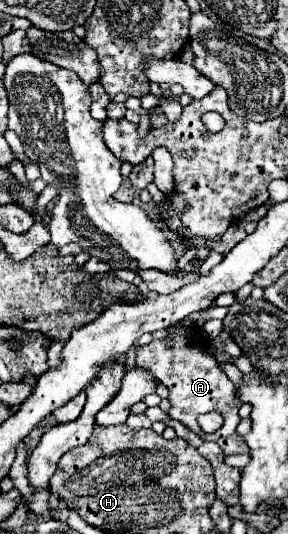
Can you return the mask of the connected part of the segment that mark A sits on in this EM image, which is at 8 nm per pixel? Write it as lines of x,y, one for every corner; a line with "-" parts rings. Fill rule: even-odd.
175,328
167,338
163,340
153,340
147,346
141,346
137,350
137,366
153,372
153,376
167,386
169,390
169,402
171,410
169,416
183,426
187,426
191,432
195,432
199,438
211,440
221,446
221,450
229,454
247,454
249,448
245,446
245,440
235,432
237,424
241,422
239,418
239,408
241,402
237,398
237,388
235,384
225,376
225,372
219,368
217,360
211,358
207,352
207,340
191,328
-
211,410
219,410
225,418
225,424
219,432
215,434
205,434
201,432
197,424
199,414
207,414

